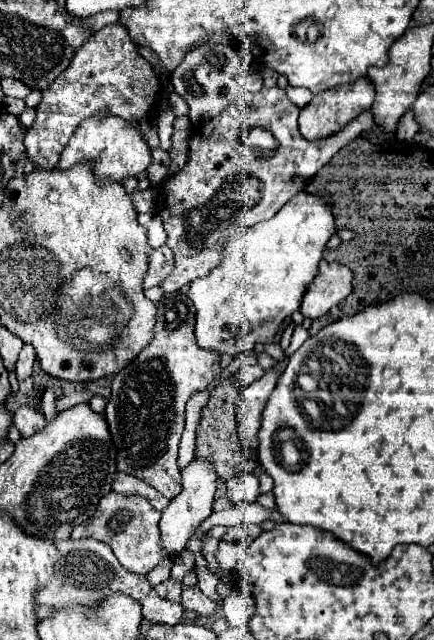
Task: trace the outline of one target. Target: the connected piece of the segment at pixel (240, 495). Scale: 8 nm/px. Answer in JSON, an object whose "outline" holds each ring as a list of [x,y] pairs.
{"outline":[[[238,473],[226,481],[226,493],[232,503],[254,503],[260,495],[260,481],[256,475]]]}

